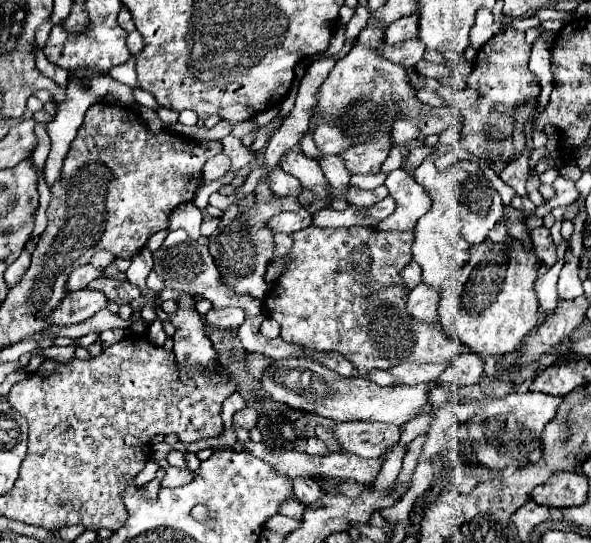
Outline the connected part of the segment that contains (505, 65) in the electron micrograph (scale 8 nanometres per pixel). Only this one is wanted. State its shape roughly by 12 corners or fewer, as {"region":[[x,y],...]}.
{"region":[[525,33],[477,53],[465,89],[435,93],[461,113],[459,147],[515,159],[513,109],[539,99]]}

